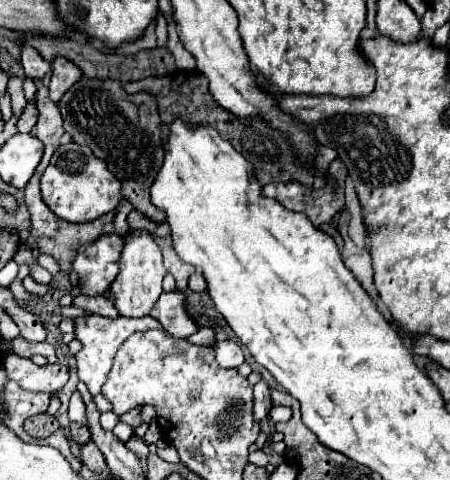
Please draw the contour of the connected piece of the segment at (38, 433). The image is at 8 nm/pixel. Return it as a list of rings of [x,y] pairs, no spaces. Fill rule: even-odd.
[[[46,412],[32,416],[24,422],[24,430],[34,438],[46,438],[52,432],[56,432],[58,428],[60,428],[60,422]]]

